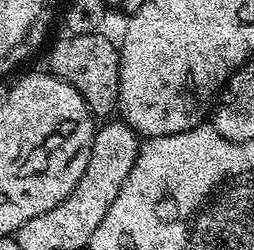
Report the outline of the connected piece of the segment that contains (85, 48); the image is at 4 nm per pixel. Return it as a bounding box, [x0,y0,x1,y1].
[48,33,121,117]

